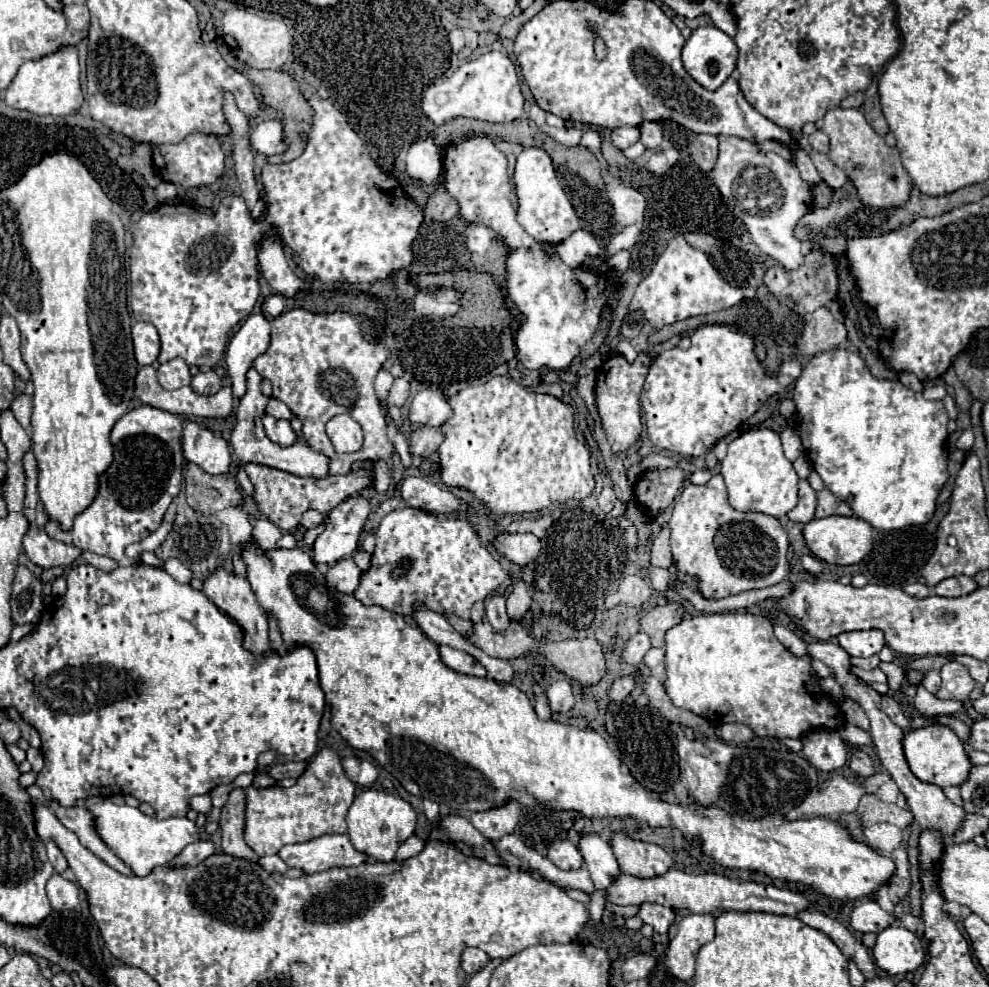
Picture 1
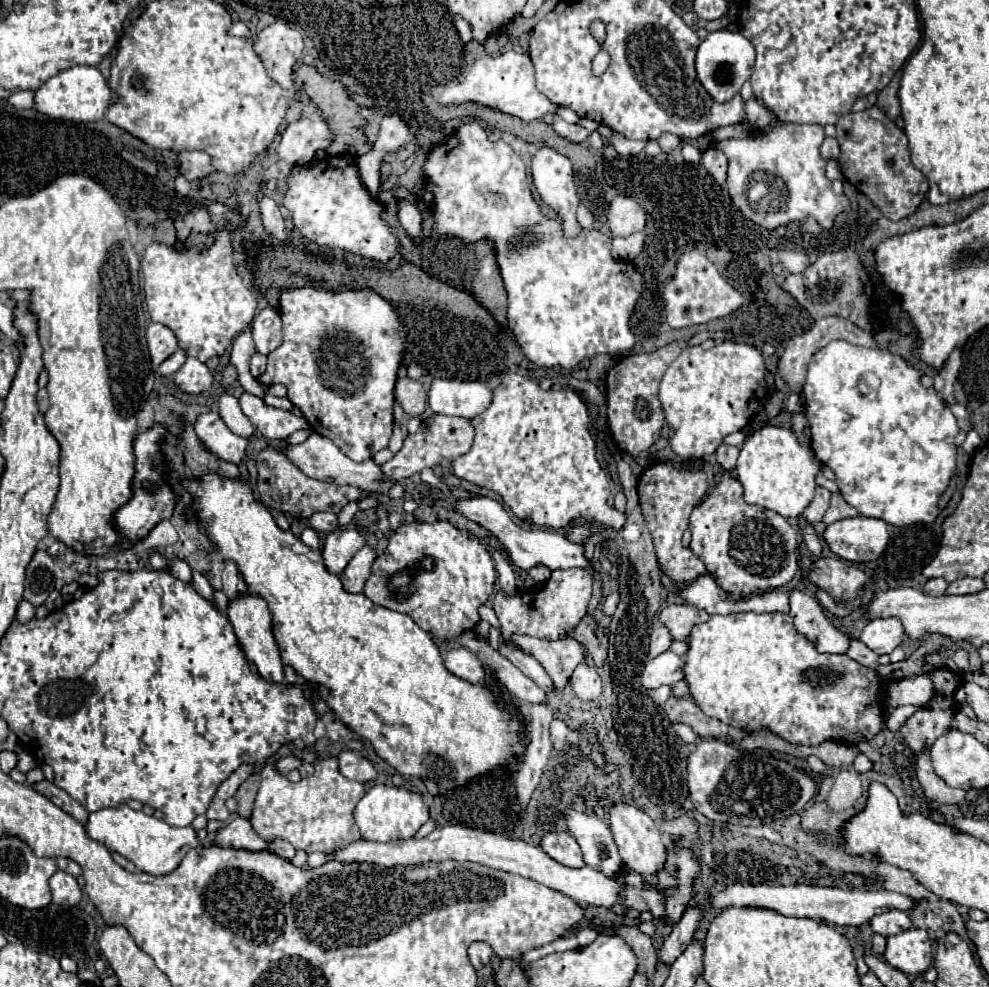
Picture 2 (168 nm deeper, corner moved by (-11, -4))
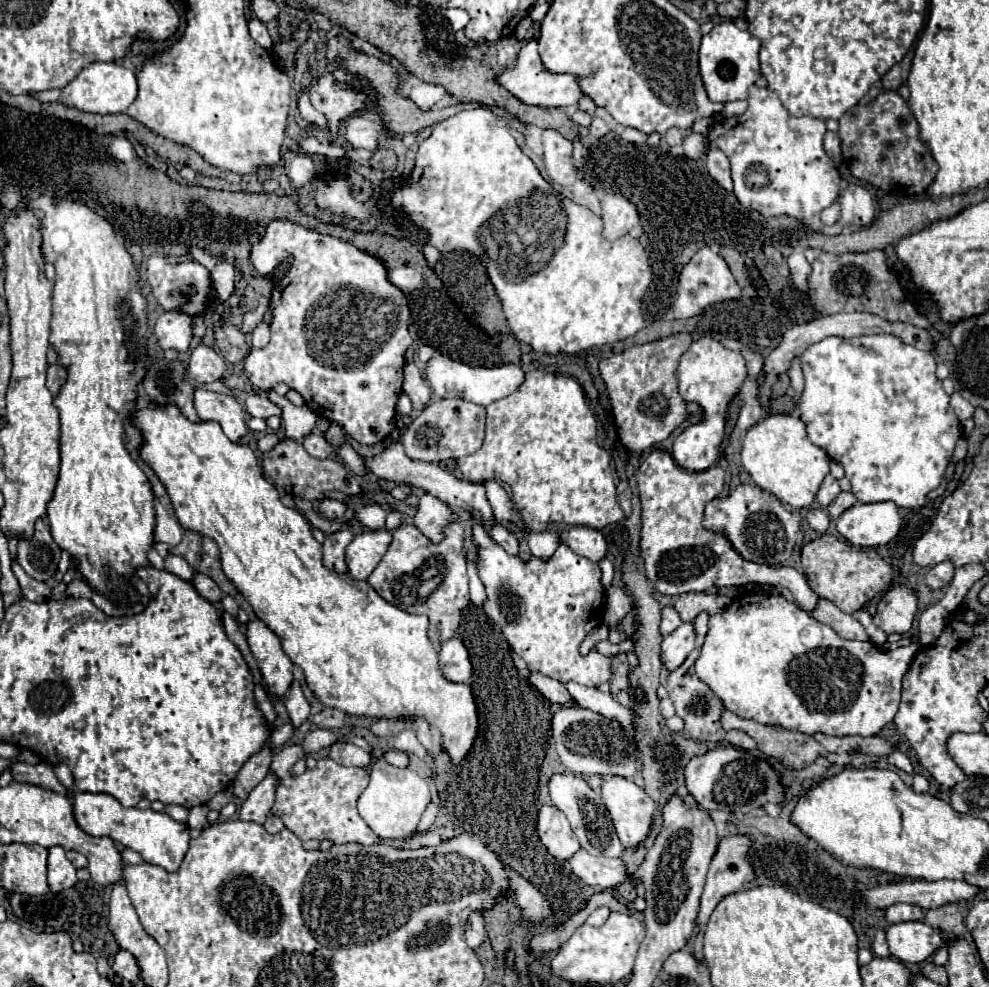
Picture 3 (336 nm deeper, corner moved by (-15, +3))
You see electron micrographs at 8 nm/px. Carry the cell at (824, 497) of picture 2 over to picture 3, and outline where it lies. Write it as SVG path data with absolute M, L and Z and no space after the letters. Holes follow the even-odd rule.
M828 475L828 477L822 481L822 485L820 485L820 491L818 491L818 495L816 495L816 505L828 507L828 505L836 499L838 493L840 493L838 481L836 481L832 475Z

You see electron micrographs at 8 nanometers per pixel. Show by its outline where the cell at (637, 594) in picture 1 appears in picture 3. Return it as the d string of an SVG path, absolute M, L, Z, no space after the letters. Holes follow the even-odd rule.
M608 587L604 597L604 621L610 627L616 627L616 623L632 609L632 599L620 589L620 587Z

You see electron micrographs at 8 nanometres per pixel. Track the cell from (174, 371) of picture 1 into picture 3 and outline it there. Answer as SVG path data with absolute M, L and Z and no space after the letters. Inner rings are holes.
M196 345L190 351L186 371L188 371L188 377L192 377L196 383L204 385L204 383L222 379L222 373L226 371L226 363L214 349L210 349L206 345Z

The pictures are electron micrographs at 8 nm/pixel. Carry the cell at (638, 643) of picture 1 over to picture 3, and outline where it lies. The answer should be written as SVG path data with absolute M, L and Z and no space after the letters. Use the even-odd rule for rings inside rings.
M664 607L662 609L662 623L660 623L660 633L662 635L670 635L674 629L678 629L680 627L680 617L678 617L678 613L674 611L674 607Z

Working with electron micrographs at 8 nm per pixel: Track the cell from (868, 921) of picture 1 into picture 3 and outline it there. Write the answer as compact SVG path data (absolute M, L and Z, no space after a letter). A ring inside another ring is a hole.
M898 903L886 909L886 921L888 923L900 923L900 921L920 921L924 917L924 911L916 905Z

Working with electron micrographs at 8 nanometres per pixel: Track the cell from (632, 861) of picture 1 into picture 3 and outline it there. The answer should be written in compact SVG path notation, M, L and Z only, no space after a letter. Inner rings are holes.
M604 777L602 799L624 847L634 849L648 839L656 805L642 787L624 777Z

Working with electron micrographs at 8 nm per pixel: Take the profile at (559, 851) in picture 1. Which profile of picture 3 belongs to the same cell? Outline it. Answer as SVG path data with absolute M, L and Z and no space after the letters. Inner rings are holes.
M544 805L538 813L538 837L548 853L560 861L570 859L580 849L580 843L568 825L568 819L552 805Z

